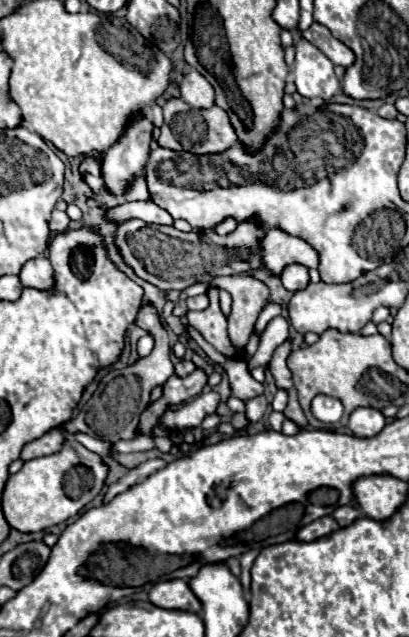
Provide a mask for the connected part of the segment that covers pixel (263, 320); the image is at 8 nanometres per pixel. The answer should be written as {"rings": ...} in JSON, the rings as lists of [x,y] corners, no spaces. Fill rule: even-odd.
{"rings":[[[267,304],[265,310],[259,314],[257,324],[255,324],[255,332],[257,332],[257,336],[261,336],[263,330],[265,330],[265,326],[267,326],[275,316],[279,316],[279,314],[281,314],[281,308],[279,308],[277,304]]]}

